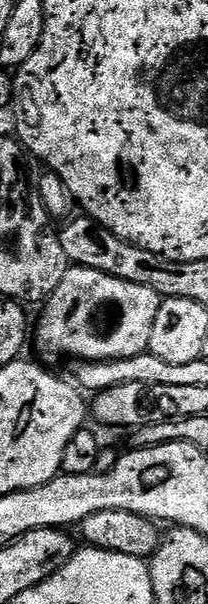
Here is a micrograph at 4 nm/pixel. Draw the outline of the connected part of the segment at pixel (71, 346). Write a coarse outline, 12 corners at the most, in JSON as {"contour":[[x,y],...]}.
{"contour":[[70,267],[38,345],[115,361],[147,352],[163,298]]}

